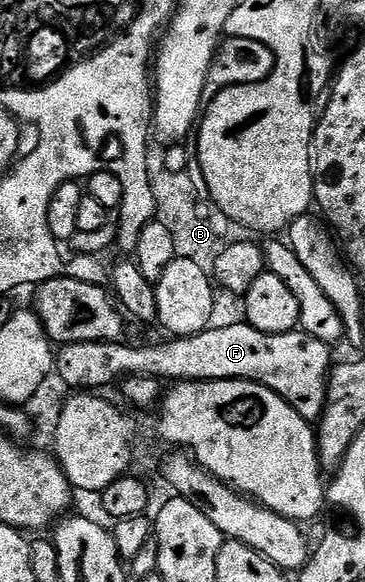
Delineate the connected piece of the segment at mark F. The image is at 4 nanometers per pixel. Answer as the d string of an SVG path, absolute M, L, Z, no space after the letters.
M245 321L230 323L227 327L211 325L206 330L174 337L171 343L158 343L155 347L125 347L125 342L112 343L67 343L57 352L56 375L62 378L70 389L98 389L109 383L117 384L130 375L147 375L149 378L161 381L201 381L204 379L247 379L253 383L272 389L285 403L290 404L307 421L317 421L322 418L326 407L326 381L332 370L330 363L331 344L312 337L306 331L295 329L288 333L260 333L260 329L251 327Z

